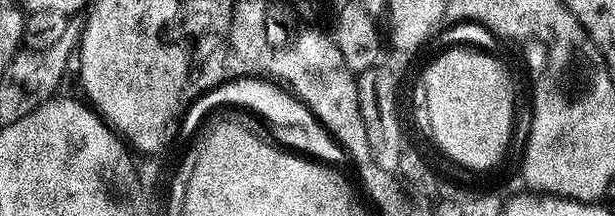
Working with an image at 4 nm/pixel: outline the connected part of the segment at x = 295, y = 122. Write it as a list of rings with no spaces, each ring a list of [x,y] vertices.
[[[252,76],[235,78],[212,88],[206,93],[206,97],[212,101],[221,97],[220,103],[224,107],[248,109],[268,121],[272,126],[278,129],[287,129],[284,133],[284,139],[289,145],[286,145],[299,154],[326,165],[345,162],[346,153],[343,147],[328,134],[324,126],[312,115],[311,110],[285,86],[273,80]]]

